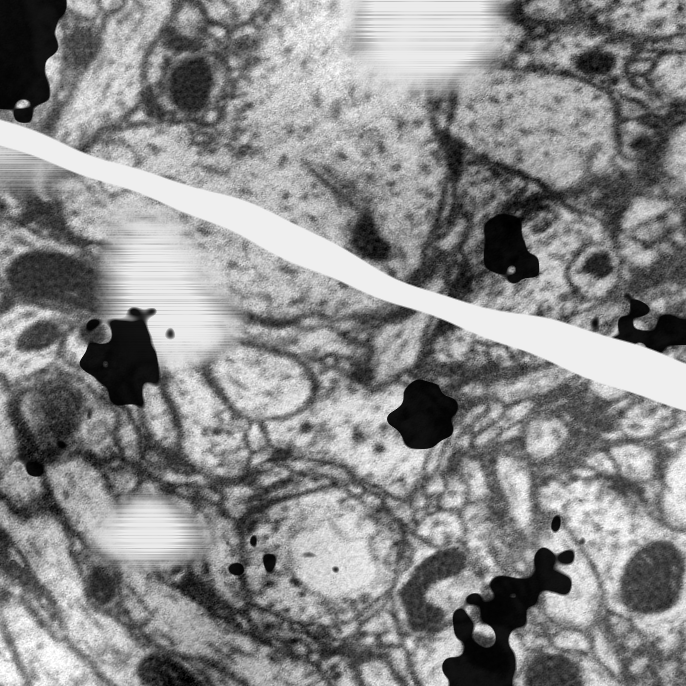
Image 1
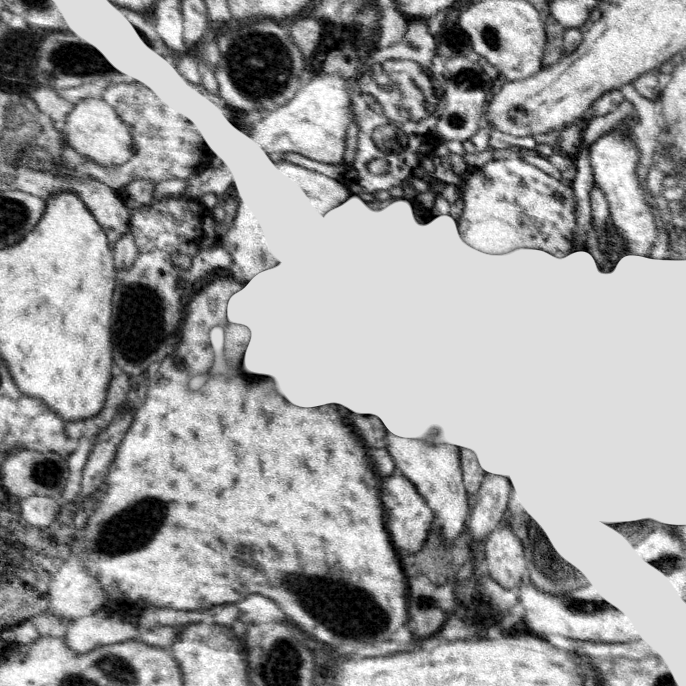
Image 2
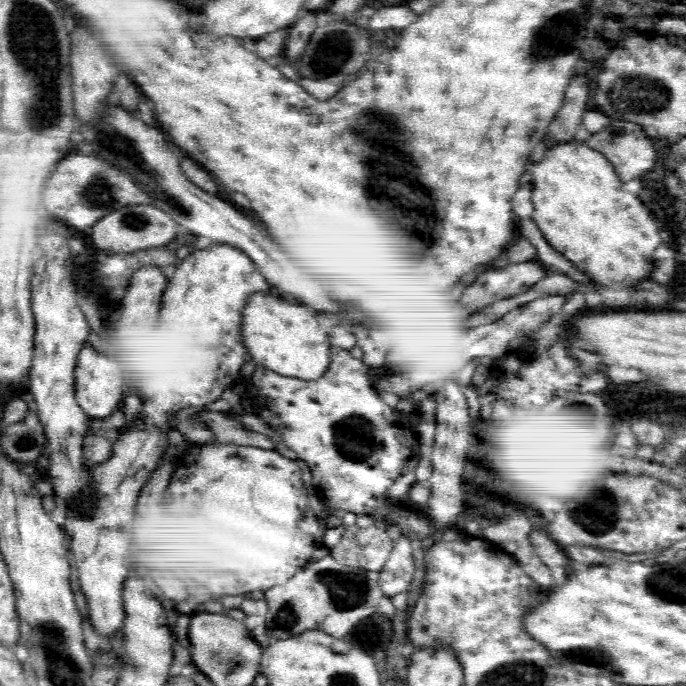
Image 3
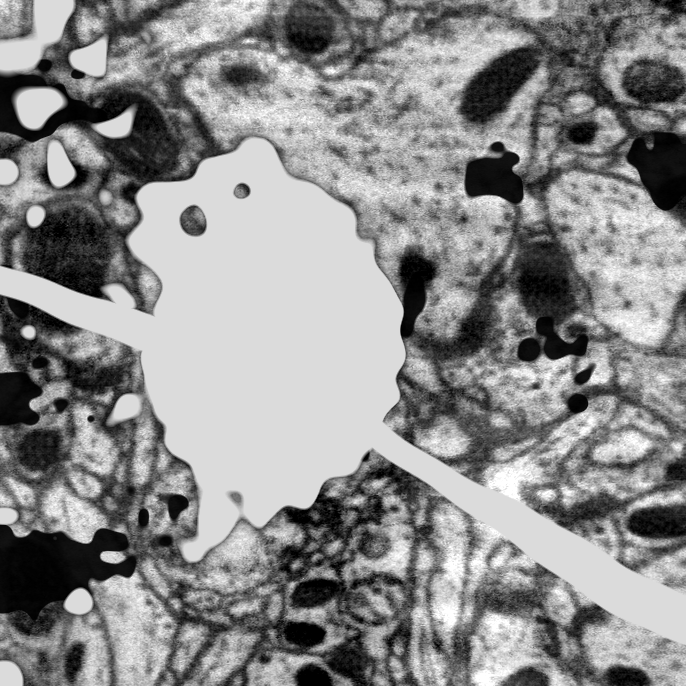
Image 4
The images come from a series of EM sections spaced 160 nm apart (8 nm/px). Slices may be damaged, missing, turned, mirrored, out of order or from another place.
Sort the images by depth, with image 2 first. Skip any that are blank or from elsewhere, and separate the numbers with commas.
2, 4, 1, 3

